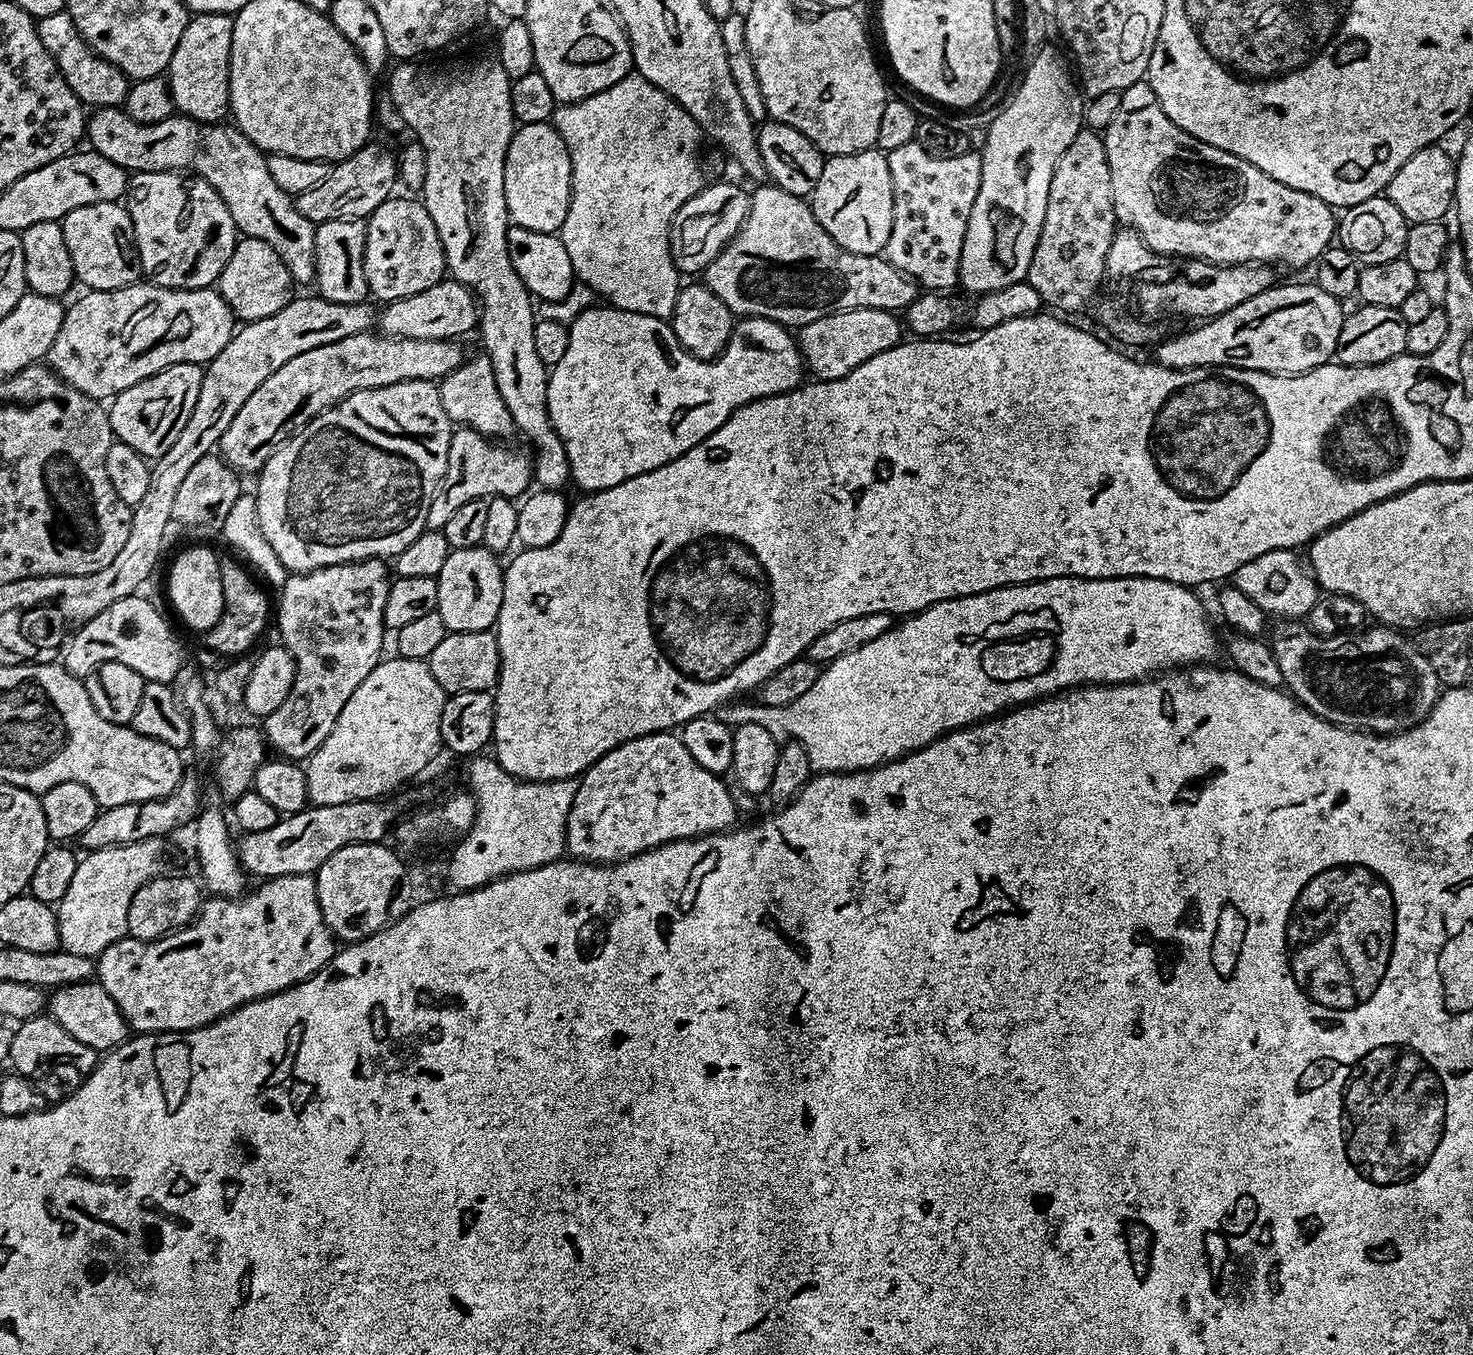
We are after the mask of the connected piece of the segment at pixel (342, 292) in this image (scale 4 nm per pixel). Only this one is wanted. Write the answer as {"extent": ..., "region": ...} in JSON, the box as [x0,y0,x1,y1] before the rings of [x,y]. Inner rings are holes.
{"extent":[314,220,369,304],"region":[[[327,220],[316,225],[314,238],[315,283],[320,284],[319,295],[330,302],[363,304],[369,299],[364,273],[366,224],[364,220]]]}

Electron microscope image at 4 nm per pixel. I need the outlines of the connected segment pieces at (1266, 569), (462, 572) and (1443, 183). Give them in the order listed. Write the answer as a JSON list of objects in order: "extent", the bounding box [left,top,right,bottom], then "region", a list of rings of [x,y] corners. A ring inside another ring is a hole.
[{"extent":[1231,548,1322,621],"region":[[[1275,548],[1266,554],[1258,554],[1258,558],[1250,558],[1250,562],[1243,564],[1231,576],[1231,583],[1269,617],[1280,616],[1276,618],[1299,621],[1307,617],[1314,602],[1320,600],[1322,592],[1315,579],[1306,571],[1302,560],[1300,565],[1296,556],[1299,555],[1290,548]]]},{"extent":[436,547,504,632],"region":[[[486,547],[451,549],[437,574],[438,606],[436,611],[442,614],[442,622],[446,622],[449,632],[486,631],[495,625],[502,606],[502,590],[504,589],[504,568],[499,564],[497,553]]]},{"extent":[1386,146,1457,225],"region":[[[1433,146],[1418,150],[1414,158],[1402,165],[1402,170],[1390,178],[1386,195],[1398,210],[1408,219],[1409,225],[1418,222],[1443,221],[1444,215],[1451,213],[1456,199],[1456,166],[1457,161],[1444,146]]]}]

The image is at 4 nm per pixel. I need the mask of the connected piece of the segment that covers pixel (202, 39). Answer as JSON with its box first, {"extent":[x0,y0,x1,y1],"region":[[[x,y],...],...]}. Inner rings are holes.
{"extent":[166,12,232,124],"region":[[[201,12],[189,19],[166,69],[168,88],[179,115],[201,120],[203,124],[215,124],[229,115],[231,41],[232,16],[229,13]]]}

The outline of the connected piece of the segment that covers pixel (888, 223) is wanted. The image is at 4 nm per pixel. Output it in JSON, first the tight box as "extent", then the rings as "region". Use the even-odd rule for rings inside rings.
{"extent":[810,147,894,256],"region":[[[875,147],[845,156],[829,156],[822,166],[822,178],[810,197],[814,218],[846,250],[874,256],[883,253],[894,218],[890,166],[885,153]]]}

